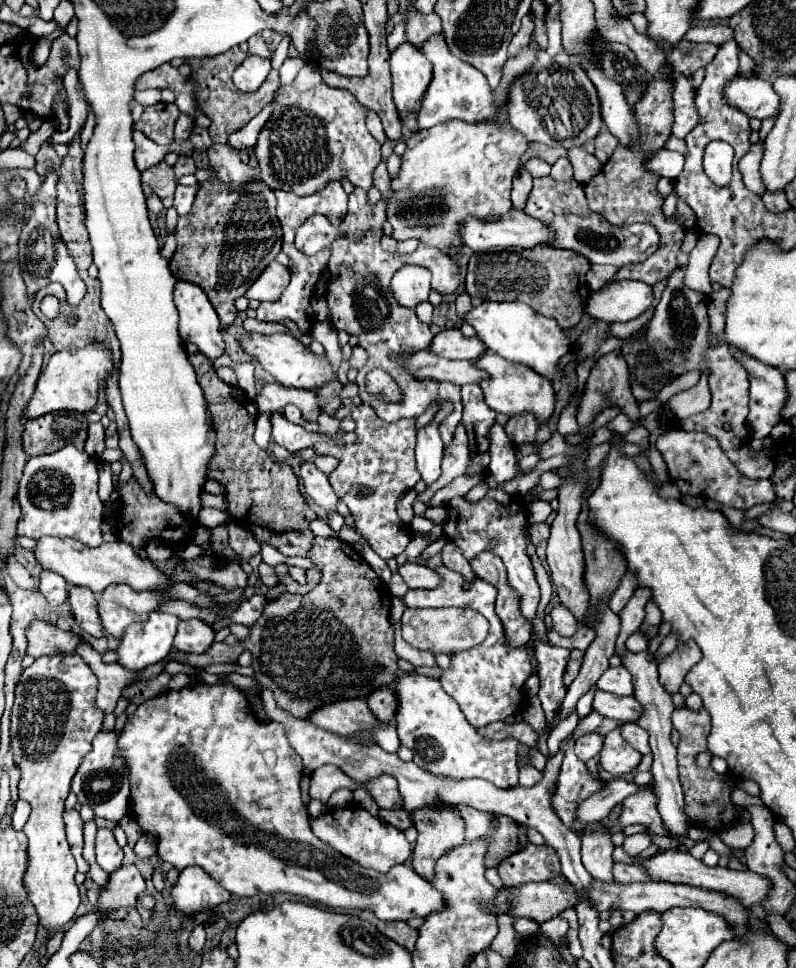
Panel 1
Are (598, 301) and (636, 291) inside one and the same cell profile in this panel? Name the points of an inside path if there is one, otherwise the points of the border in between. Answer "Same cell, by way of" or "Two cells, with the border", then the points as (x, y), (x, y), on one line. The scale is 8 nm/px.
Same cell, by way of (617, 293)

